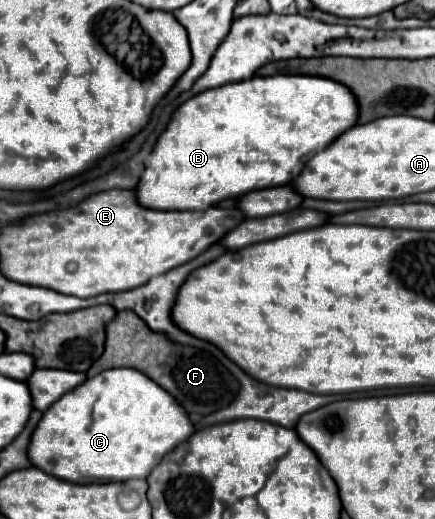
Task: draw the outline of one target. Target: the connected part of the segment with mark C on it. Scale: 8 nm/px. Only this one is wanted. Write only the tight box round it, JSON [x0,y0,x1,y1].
[28,368,194,482]

